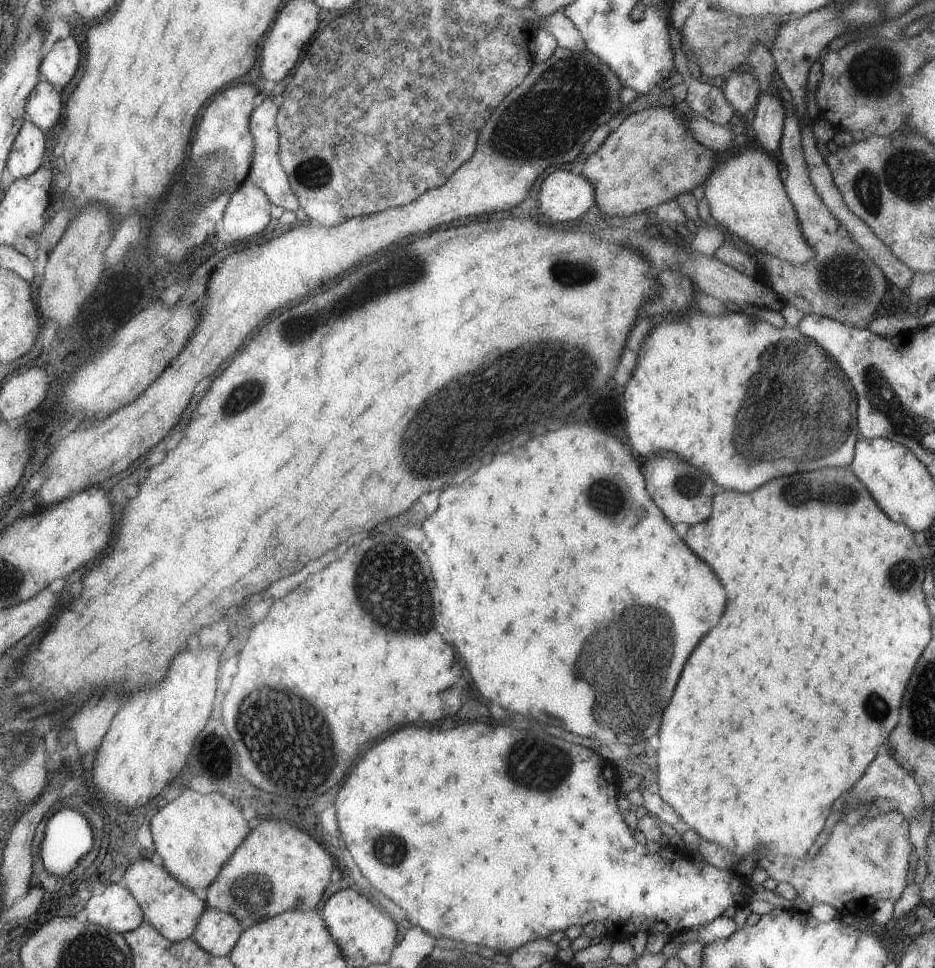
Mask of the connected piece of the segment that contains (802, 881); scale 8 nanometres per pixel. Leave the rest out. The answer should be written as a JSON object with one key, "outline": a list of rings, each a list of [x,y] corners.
{"outline":[[[895,806],[891,811],[870,818],[865,824],[857,824],[854,828],[850,828],[842,818],[815,858],[808,862],[797,863],[793,868],[792,881],[789,883],[795,888],[798,896],[804,898],[811,906],[830,904],[843,919],[850,919],[856,914],[869,916],[878,900],[895,902],[902,896],[904,888],[908,886],[912,850],[914,845],[910,840],[909,820]]]}

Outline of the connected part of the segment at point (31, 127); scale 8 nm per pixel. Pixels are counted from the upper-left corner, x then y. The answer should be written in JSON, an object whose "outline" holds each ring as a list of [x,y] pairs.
{"outline":[[[26,117],[7,162],[12,178],[26,178],[42,166],[42,158],[46,152],[46,134]]]}

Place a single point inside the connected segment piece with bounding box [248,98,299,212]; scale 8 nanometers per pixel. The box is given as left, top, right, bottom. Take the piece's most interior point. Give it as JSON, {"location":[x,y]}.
{"location":[267,172]}

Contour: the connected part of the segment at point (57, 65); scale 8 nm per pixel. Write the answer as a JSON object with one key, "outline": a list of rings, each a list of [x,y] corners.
{"outline":[[[70,36],[70,38],[56,41],[44,54],[40,72],[48,82],[58,90],[62,90],[62,86],[65,87],[76,76],[78,64],[80,64],[80,46]]]}

